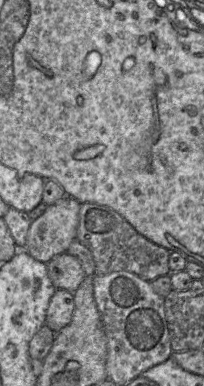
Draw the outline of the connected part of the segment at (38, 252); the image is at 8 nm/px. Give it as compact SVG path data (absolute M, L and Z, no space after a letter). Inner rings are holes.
M65 196L55 204L48 206L40 217L32 221L24 250L34 259L46 264L56 255L65 253L70 244L77 240L80 207L81 203L71 196Z

